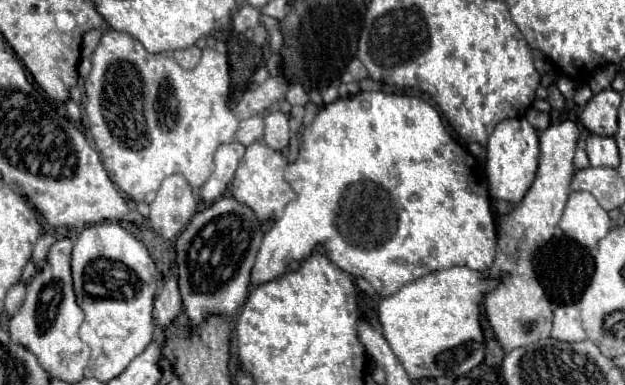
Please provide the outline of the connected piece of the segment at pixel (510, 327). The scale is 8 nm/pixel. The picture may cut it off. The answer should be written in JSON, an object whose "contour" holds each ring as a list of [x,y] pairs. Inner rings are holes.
{"contour":[[[561,121],[557,125],[551,125],[539,135],[541,157],[537,177],[525,197],[519,201],[519,205],[515,205],[511,213],[499,219],[497,259],[487,271],[491,279],[499,279],[499,285],[485,295],[483,305],[489,325],[493,327],[497,341],[507,353],[517,347],[527,347],[535,341],[547,339],[551,335],[553,313],[557,307],[561,307],[547,299],[545,289],[539,285],[532,254],[553,237],[553,231],[563,215],[571,191],[571,179],[575,175],[573,155],[577,147],[577,137],[579,129],[573,121]]]}

